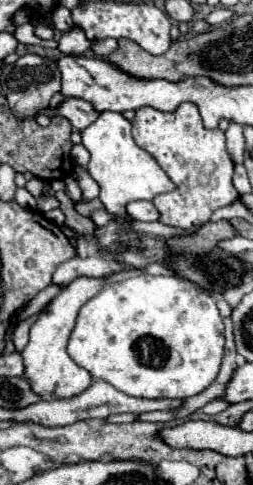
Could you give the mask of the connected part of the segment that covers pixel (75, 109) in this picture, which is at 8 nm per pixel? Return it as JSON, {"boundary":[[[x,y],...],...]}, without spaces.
{"boundary":[[[63,99],[57,109],[43,109],[41,113],[43,115],[49,115],[49,117],[63,115],[63,117],[67,117],[71,121],[71,125],[77,131],[87,129],[99,117],[99,111],[95,111],[93,105],[89,105],[83,99]]]}

